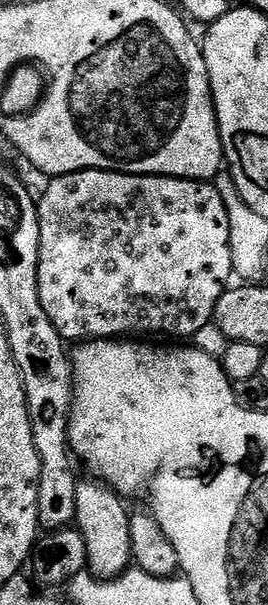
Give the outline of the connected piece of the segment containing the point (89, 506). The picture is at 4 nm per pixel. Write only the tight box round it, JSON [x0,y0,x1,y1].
[76,477,132,579]

